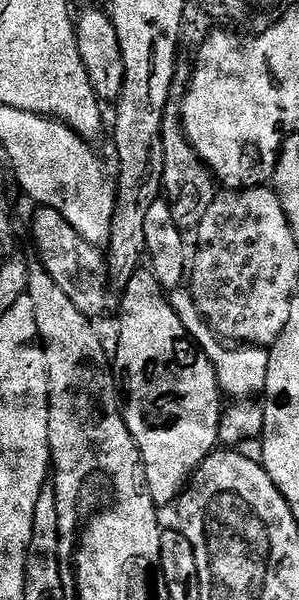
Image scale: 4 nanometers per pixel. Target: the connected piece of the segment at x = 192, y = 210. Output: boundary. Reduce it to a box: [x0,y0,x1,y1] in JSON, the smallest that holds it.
[162,101,216,233]

